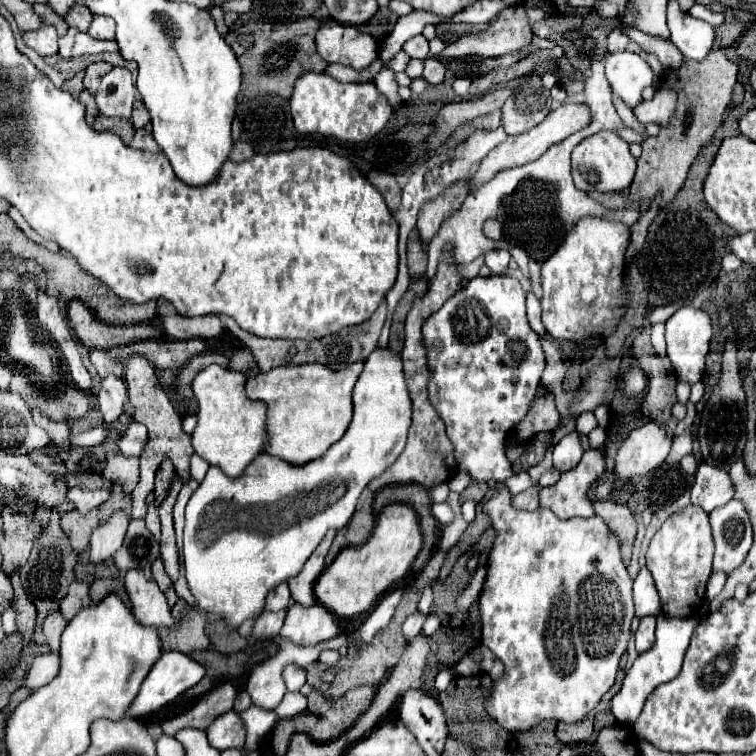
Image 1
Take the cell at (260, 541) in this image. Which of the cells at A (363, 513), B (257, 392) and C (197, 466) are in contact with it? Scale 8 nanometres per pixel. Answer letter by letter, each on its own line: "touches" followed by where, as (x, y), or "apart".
A: touches (354, 509)
B: touches (334, 441)
C: touches (205, 474)

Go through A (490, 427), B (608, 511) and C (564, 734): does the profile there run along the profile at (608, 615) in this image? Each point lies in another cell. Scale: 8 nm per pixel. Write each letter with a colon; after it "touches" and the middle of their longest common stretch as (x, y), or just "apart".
A: touches (510, 491)
B: touches (615, 535)
C: touches (571, 723)

